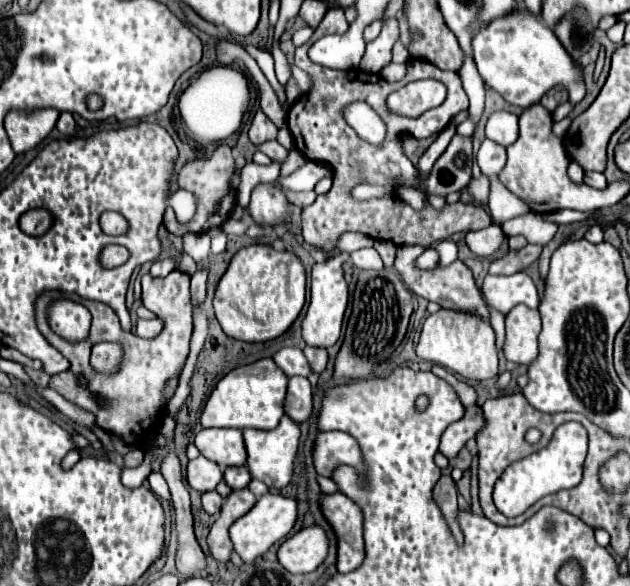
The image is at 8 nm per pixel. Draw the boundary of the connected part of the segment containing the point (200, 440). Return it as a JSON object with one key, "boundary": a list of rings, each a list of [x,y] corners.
{"boundary":[[[204,428],[196,434],[194,444],[202,456],[214,460],[220,468],[246,464],[246,446],[242,430],[236,428]]]}

